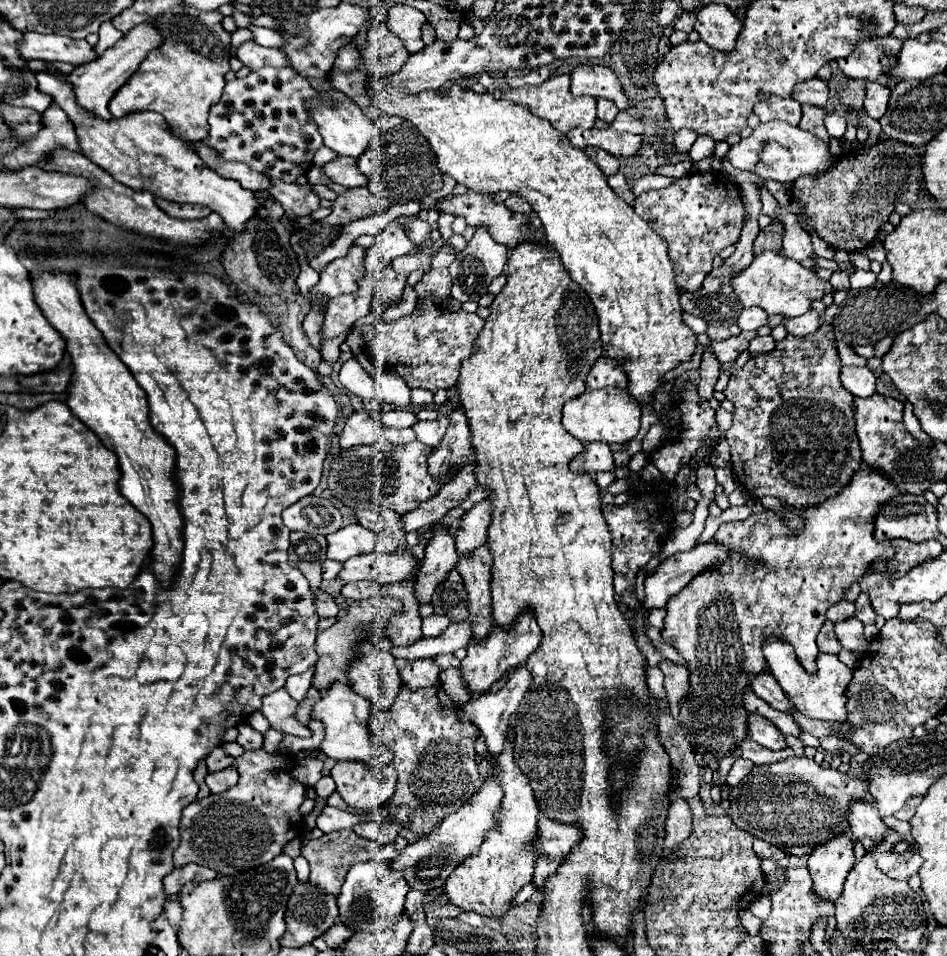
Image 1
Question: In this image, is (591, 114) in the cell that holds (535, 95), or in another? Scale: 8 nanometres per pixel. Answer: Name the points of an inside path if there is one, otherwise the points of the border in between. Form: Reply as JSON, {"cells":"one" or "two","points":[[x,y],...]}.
{"cells":"one","points":[[541,93],[549,114],[588,108]]}

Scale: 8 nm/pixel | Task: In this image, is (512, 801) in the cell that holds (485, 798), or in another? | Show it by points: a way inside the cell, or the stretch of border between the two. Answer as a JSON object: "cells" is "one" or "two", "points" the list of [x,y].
{"cells":"two","points":[[452,871],[459,862],[467,859],[467,856],[478,853],[485,833],[496,826],[494,815],[501,803],[504,792],[496,780],[486,776]]}

